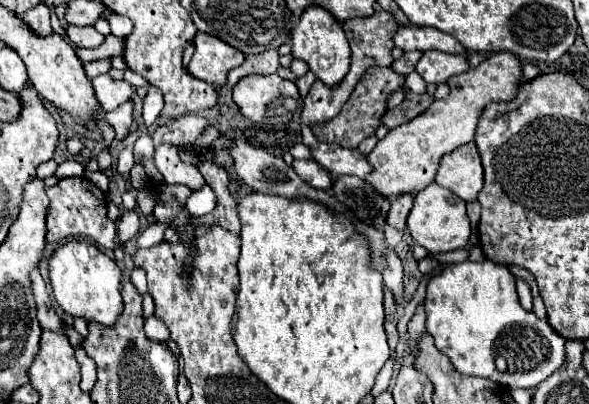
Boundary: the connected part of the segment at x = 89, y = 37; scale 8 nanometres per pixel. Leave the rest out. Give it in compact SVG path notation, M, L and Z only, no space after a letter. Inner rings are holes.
M69 25L67 27L67 37L73 45L87 47L87 49L99 47L105 41L105 37L95 27L79 27L79 25Z

